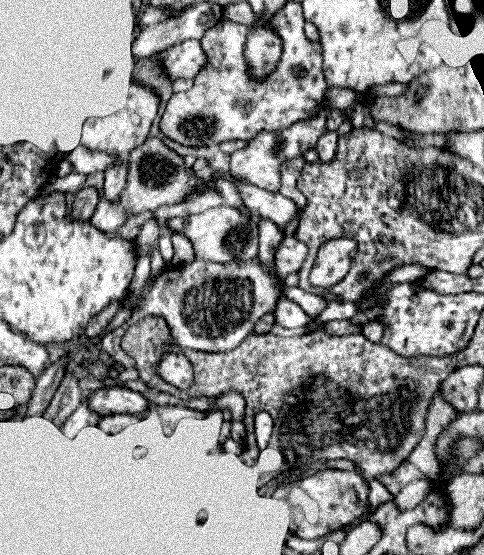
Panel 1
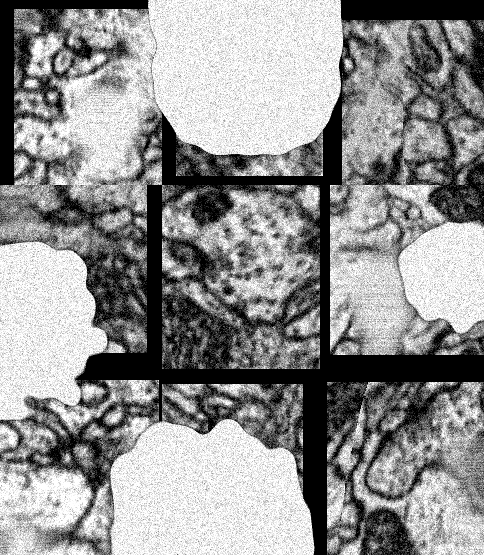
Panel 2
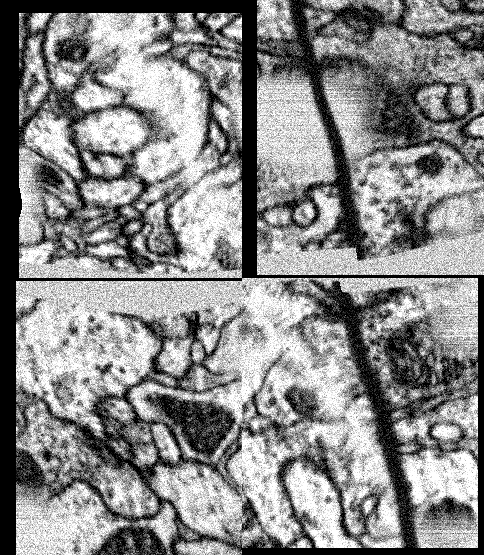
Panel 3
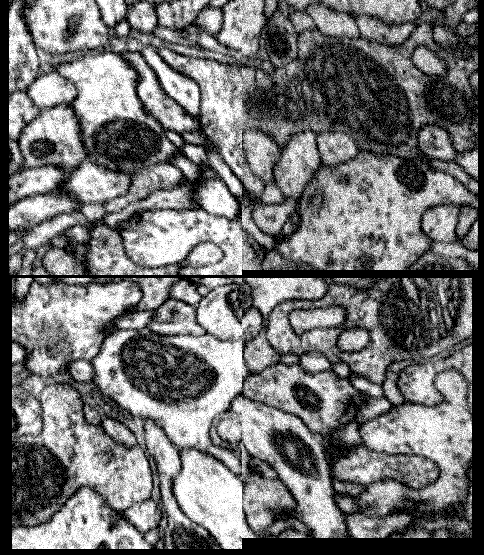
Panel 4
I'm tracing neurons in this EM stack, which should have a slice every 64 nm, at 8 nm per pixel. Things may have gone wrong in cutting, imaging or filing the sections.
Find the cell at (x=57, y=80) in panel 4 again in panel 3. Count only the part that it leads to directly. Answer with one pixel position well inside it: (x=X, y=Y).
(x=89, y=98)

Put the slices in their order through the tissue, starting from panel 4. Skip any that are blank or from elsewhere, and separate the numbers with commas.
4, 2, 3, 1

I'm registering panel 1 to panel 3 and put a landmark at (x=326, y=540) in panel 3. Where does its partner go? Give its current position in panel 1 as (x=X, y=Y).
(x=260, y=13)

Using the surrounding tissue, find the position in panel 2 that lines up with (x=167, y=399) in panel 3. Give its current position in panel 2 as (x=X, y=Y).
(x=343, y=390)

